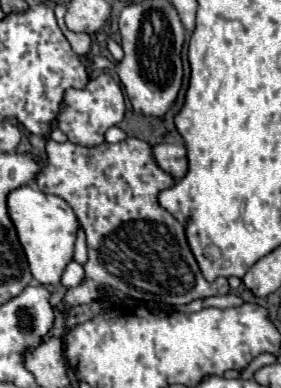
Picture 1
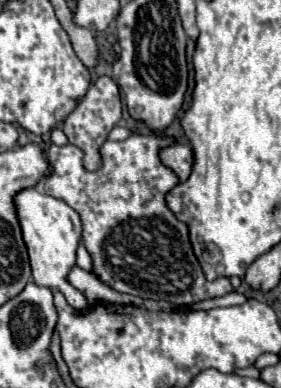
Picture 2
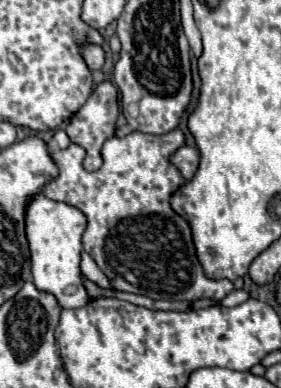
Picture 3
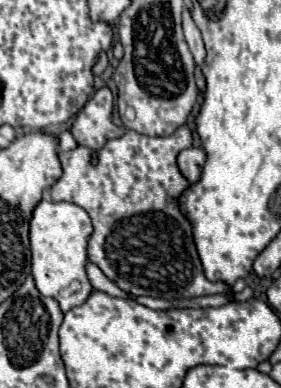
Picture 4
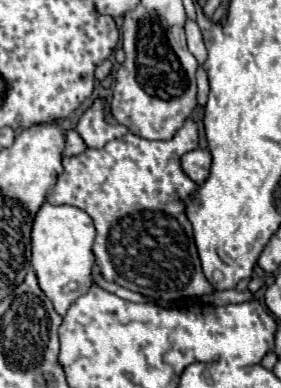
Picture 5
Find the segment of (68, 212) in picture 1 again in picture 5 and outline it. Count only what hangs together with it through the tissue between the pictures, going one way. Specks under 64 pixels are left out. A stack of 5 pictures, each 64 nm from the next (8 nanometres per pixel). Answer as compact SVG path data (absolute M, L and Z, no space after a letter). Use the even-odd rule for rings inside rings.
M44 204L32 226L32 266L38 274L42 292L52 300L54 310L66 316L70 304L92 286L92 270L96 266L92 244L96 228L92 218L80 208Z

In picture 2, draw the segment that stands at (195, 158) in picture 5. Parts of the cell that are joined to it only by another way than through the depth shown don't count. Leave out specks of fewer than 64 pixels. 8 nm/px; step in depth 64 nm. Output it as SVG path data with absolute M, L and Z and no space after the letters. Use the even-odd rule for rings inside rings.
M184 144L168 146L160 152L160 158L162 158L164 166L172 168L178 174L180 182L188 180L188 176L192 172L192 164L194 164L194 154L192 154L190 146L184 146Z

